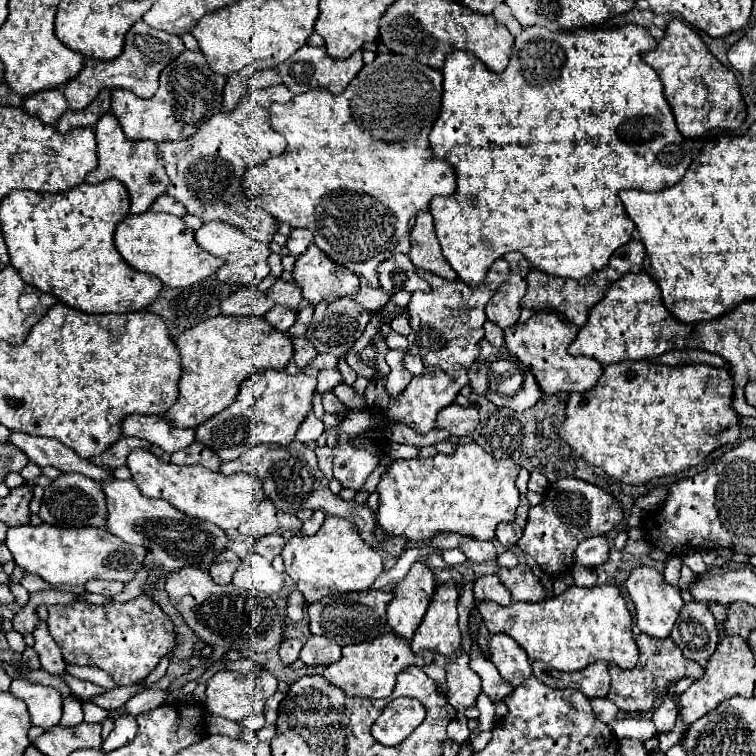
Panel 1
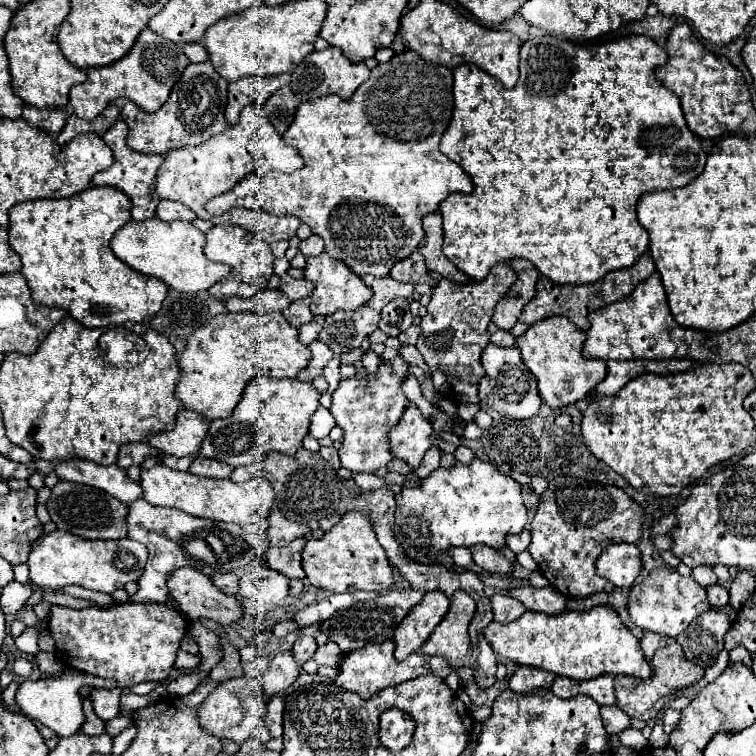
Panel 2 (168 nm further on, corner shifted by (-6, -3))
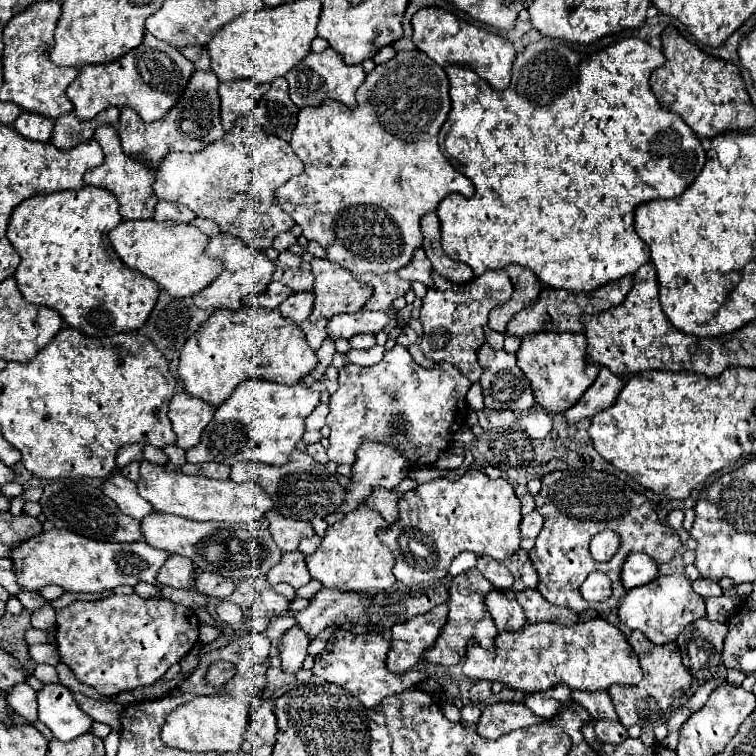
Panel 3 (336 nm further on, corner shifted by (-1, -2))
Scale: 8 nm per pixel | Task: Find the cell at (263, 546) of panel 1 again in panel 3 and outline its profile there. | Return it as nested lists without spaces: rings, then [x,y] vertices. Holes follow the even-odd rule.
[[[299,551],[283,553],[281,563],[275,565],[275,567],[267,573],[267,581],[269,581],[271,585],[289,583],[293,589],[299,589],[299,587],[307,585],[307,583],[311,581],[311,575],[309,575],[309,571],[307,571],[303,553],[299,553]]]

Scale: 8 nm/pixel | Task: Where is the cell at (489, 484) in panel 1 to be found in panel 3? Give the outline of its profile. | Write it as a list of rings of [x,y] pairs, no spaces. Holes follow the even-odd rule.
[[[469,469],[459,481],[435,479],[405,493],[399,501],[399,521],[389,525],[389,529],[381,531],[379,535],[381,535],[381,541],[395,555],[393,573],[397,581],[405,585],[423,585],[423,583],[441,581],[447,575],[451,561],[463,551],[489,555],[497,561],[509,559],[521,545],[519,523],[521,523],[521,503],[513,487],[505,479],[489,479],[483,471]]]

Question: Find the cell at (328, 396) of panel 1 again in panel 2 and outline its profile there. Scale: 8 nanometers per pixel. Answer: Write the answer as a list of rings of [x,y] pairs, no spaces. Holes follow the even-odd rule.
[[[398,356],[392,362],[380,364],[378,376],[368,374],[368,382],[356,376],[352,380],[342,380],[332,392],[330,412],[334,414],[336,426],[344,430],[342,448],[338,450],[338,454],[342,466],[350,472],[374,474],[378,468],[386,466],[392,460],[392,454],[388,454],[388,430],[396,426],[404,408],[408,406],[408,398],[400,390],[400,384],[406,376],[408,364]]]

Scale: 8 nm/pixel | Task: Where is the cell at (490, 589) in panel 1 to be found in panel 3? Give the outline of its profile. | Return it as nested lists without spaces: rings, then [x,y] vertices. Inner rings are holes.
[[[491,591],[485,597],[485,605],[499,631],[519,631],[527,623],[527,617],[519,603],[501,591]]]

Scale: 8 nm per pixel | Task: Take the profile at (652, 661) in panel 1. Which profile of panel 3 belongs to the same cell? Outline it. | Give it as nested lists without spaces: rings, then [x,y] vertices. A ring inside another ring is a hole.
[[[633,631],[631,637],[627,639],[629,645],[635,649],[641,661],[643,669],[643,681],[635,687],[625,687],[625,685],[613,685],[609,689],[609,695],[613,699],[613,707],[619,715],[621,725],[631,727],[631,725],[641,725],[643,729],[653,729],[669,719],[673,703],[689,691],[693,677],[689,671],[683,667],[681,657],[679,657],[679,647],[677,643],[667,643],[667,645],[653,645],[647,641],[647,637],[639,631]]]

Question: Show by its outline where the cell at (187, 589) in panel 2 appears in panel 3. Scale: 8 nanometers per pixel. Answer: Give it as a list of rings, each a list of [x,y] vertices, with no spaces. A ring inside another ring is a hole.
[[[171,555],[157,573],[157,581],[173,589],[187,589],[191,579],[193,563],[183,555]]]

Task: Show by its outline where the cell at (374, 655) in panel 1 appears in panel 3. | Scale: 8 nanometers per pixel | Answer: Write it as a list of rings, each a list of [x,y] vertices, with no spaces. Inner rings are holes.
[[[337,631],[333,637],[327,641],[325,649],[315,657],[315,667],[313,673],[327,683],[335,683],[349,691],[353,697],[357,697],[367,709],[379,705],[383,697],[389,693],[401,693],[405,689],[411,689],[419,681],[423,681],[427,675],[419,669],[411,669],[403,675],[395,675],[387,669],[385,659],[391,649],[391,641],[383,635],[351,635],[347,631]]]

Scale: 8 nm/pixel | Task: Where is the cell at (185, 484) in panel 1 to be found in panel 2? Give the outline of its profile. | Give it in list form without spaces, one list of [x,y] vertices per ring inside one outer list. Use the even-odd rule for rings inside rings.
[[[144,458],[140,468],[142,468],[142,480],[140,480],[142,498],[152,506],[172,506],[198,518],[234,522],[240,526],[266,520],[270,508],[274,506],[274,490],[266,478],[250,478],[242,484],[234,484],[232,480],[202,478],[190,472],[178,472],[154,458]]]

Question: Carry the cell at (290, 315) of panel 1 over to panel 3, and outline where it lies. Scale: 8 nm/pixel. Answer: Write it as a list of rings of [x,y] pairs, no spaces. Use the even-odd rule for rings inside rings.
[[[301,291],[301,293],[293,293],[291,297],[287,297],[281,305],[279,305],[279,311],[295,321],[295,323],[303,323],[309,315],[311,315],[311,309],[313,309],[313,301],[315,301],[315,295],[311,291]]]

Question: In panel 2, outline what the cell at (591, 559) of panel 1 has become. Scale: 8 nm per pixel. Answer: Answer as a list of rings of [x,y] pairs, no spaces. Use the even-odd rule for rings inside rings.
[[[608,544],[596,560],[596,572],[614,586],[630,586],[642,568],[636,544]]]

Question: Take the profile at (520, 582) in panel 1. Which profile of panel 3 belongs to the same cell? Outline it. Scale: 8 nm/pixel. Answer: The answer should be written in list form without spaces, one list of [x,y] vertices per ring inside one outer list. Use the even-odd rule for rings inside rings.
[[[525,589],[523,593],[517,593],[517,603],[523,607],[529,623],[549,621],[549,623],[573,625],[579,619],[579,615],[575,611],[547,603],[537,589]]]

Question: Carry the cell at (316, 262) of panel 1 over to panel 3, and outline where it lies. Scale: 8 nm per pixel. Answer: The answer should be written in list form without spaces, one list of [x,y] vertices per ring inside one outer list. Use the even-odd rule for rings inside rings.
[[[313,259],[311,273],[315,275],[315,307],[309,317],[311,321],[319,321],[319,317],[329,319],[339,313],[355,313],[371,297],[371,285],[361,283],[329,259]]]

